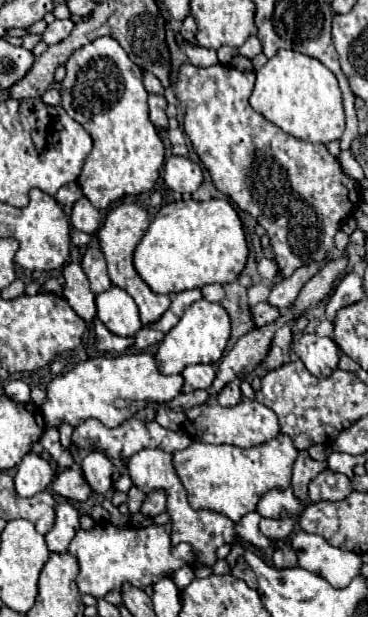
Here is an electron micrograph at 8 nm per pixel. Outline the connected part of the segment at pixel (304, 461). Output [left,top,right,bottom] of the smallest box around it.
[291,451,327,501]

